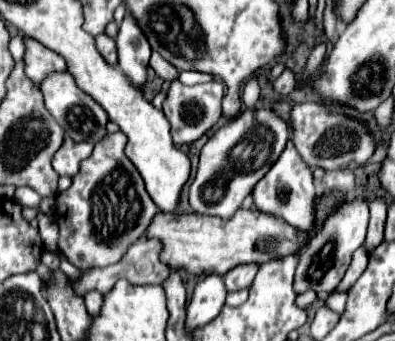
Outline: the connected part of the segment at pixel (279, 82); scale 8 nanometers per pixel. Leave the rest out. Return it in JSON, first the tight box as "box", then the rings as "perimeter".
{"box":[272,69,296,97],"perimeter":[[[284,69],[284,71],[282,71],[282,75],[274,81],[274,85],[272,85],[272,87],[274,87],[274,91],[276,91],[278,95],[282,95],[282,97],[284,97],[284,95],[288,95],[288,93],[296,87],[294,73],[292,73],[290,69]]]}

